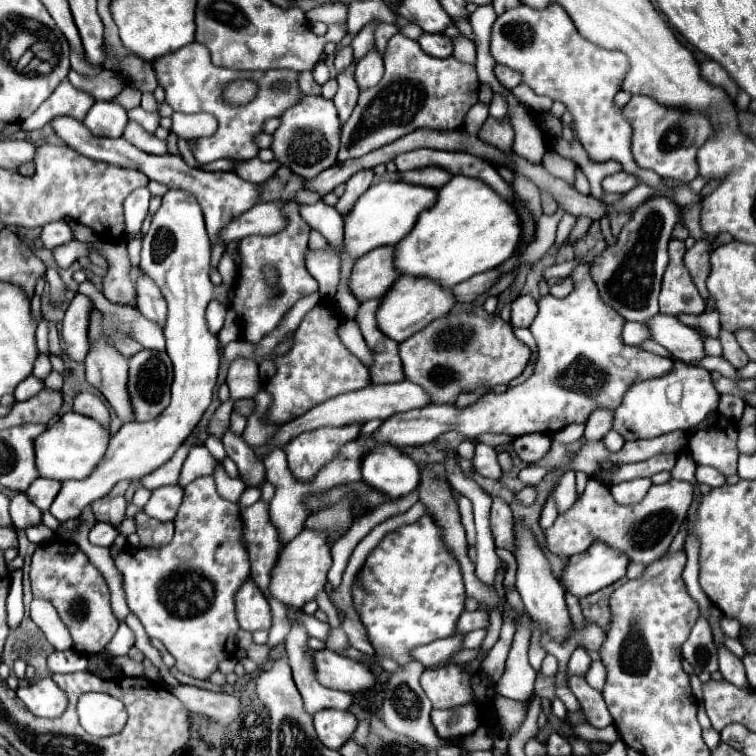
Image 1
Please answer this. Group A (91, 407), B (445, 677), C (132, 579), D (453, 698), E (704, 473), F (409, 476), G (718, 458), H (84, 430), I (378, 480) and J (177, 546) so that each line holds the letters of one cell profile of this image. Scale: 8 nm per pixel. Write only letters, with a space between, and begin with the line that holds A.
A
B D
C J
E
F I
G
H

